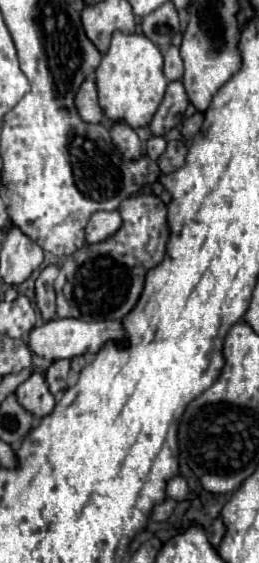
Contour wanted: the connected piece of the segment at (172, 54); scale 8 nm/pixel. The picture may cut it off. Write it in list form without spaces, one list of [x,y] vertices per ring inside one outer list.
[[[169,46],[165,52],[165,78],[183,78],[183,60],[177,46]]]

